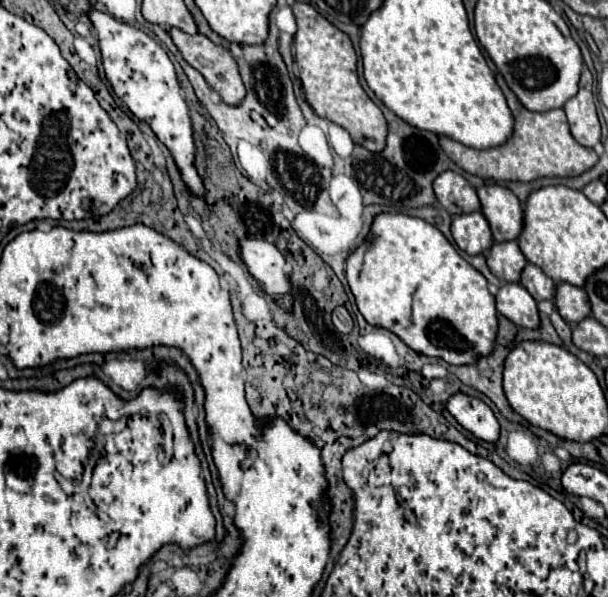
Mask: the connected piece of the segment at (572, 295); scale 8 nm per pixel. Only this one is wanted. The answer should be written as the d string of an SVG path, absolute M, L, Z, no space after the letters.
M559 283L555 287L555 305L567 323L579 323L591 315L587 293L581 287L569 283Z

